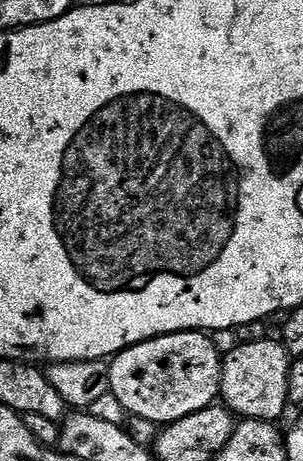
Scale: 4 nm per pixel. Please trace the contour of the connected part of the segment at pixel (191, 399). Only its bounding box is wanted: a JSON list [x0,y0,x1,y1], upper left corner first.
[110,332,221,425]

